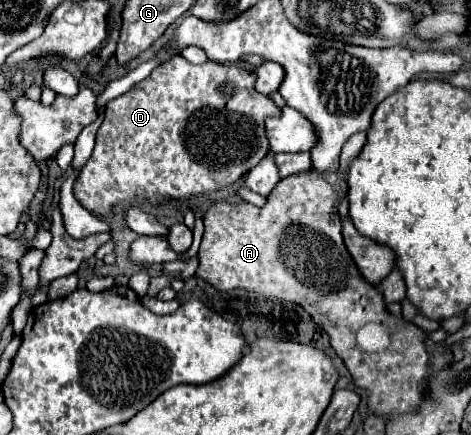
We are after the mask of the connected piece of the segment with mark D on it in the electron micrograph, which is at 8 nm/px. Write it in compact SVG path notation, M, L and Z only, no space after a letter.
M177 55L105 105L105 119L97 133L91 161L81 169L77 185L73 187L75 199L85 209L105 215L117 201L189 199L191 195L229 187L269 153L265 119L275 117L279 111L281 109L267 95L255 91L253 71L213 61L193 65Z

